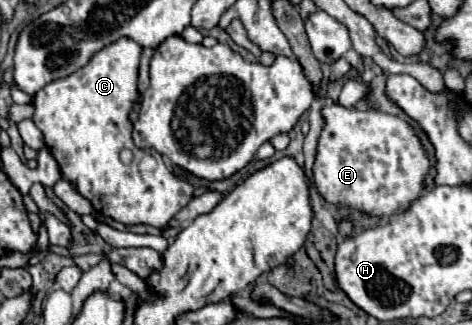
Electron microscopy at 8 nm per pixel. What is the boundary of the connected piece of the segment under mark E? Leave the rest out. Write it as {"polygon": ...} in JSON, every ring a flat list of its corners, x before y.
{"polygon":[[319,98,321,112,325,116,325,128,317,148,317,160,313,166,315,184,327,202,343,204,347,208,359,208,373,216,389,216,401,204,409,206,413,200,421,196,423,178,429,170,431,162,423,152,421,142,407,122,397,116,381,114,381,112,359,112,355,108,345,108,341,104,333,104,331,100]]}

